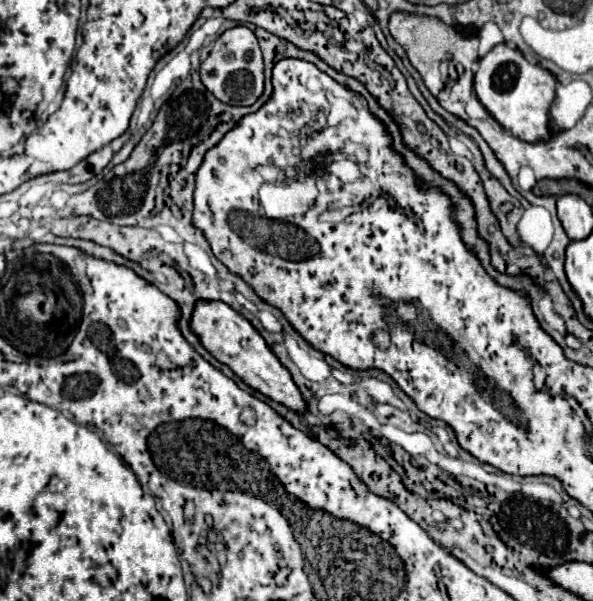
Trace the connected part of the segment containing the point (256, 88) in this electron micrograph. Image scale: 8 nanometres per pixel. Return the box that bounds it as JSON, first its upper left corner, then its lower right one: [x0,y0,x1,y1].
[200,25,264,105]

